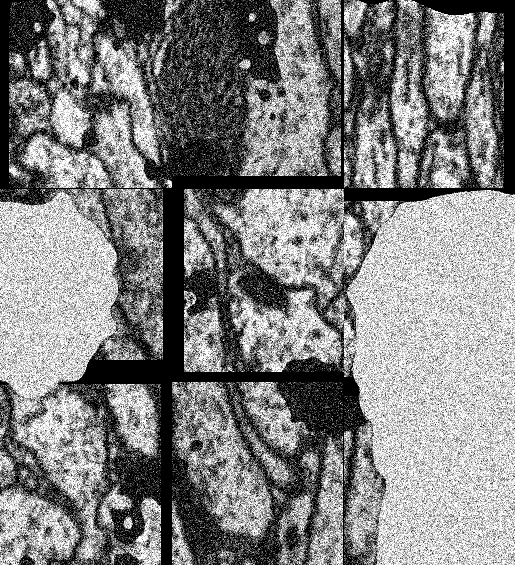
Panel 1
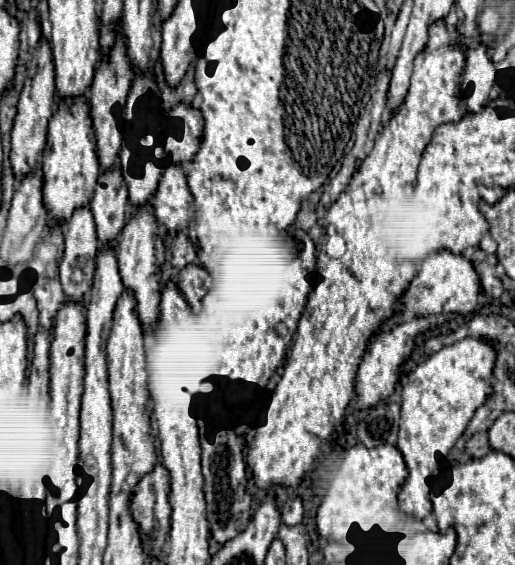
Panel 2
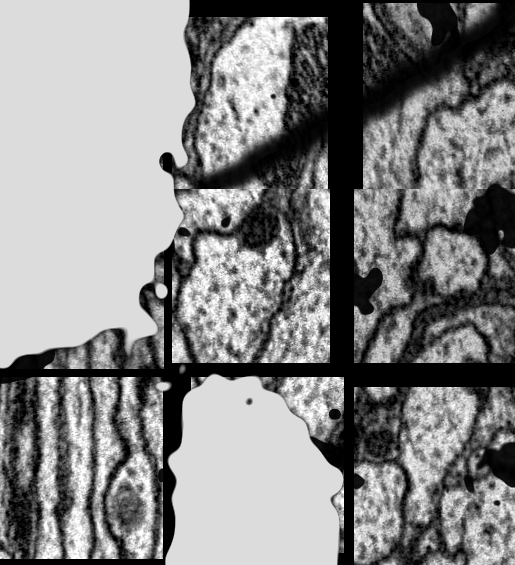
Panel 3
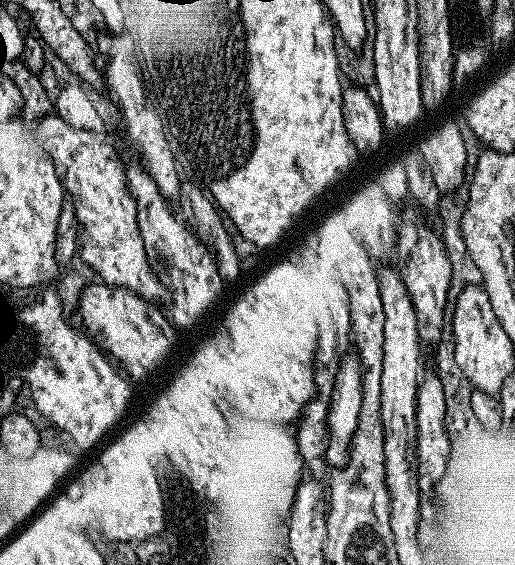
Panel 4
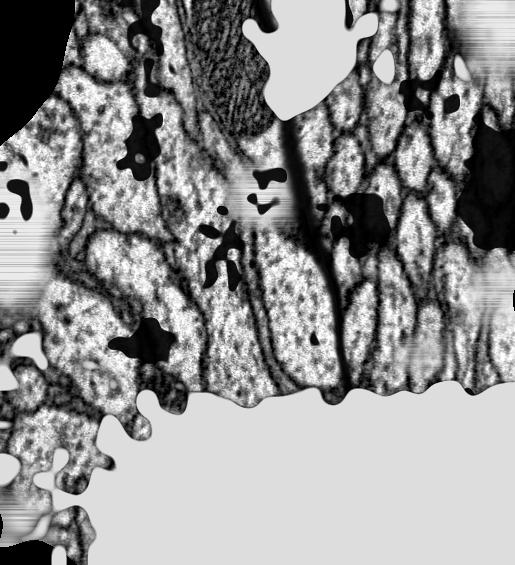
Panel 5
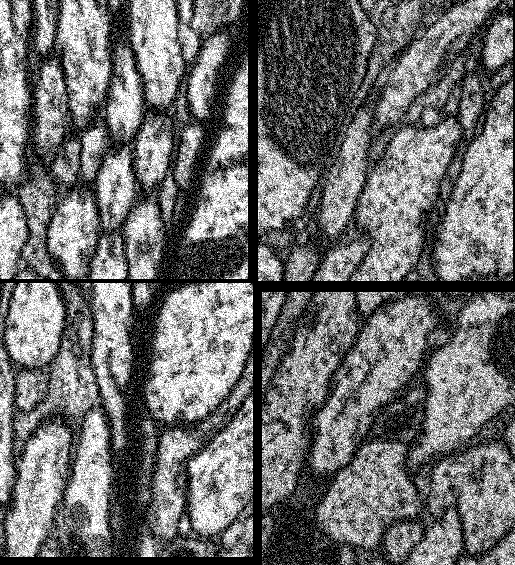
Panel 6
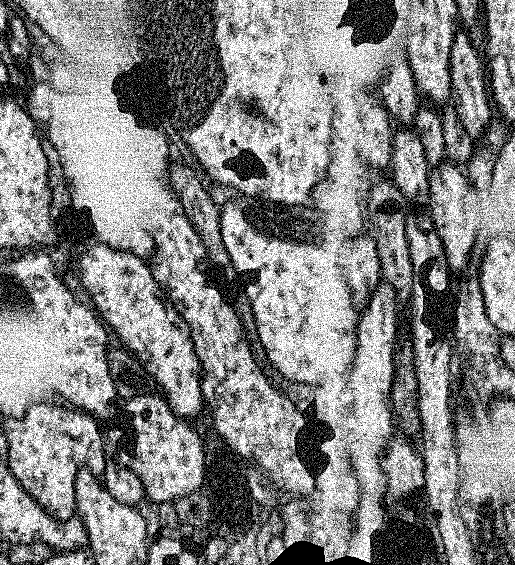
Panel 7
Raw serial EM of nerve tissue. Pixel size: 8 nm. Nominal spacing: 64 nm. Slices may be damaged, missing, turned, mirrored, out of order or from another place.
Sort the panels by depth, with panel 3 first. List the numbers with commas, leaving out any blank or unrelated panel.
3, 2, 1, 5, 4, 7, 6

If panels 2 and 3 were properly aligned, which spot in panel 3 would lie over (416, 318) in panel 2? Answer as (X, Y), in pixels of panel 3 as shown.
(416, 303)

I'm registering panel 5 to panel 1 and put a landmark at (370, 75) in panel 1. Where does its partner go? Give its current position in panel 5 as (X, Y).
(388, 20)

